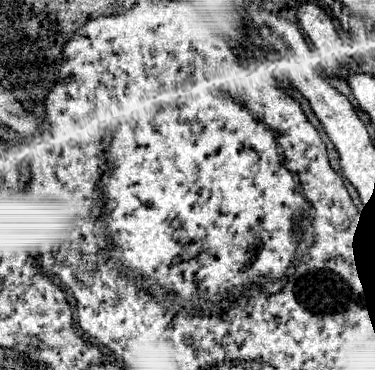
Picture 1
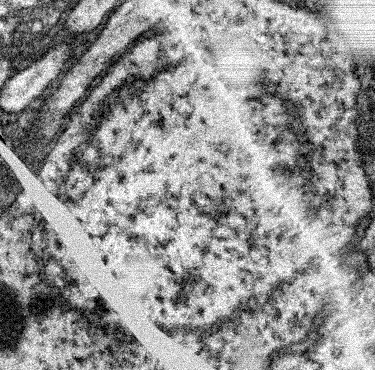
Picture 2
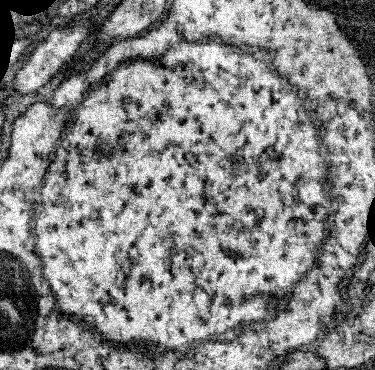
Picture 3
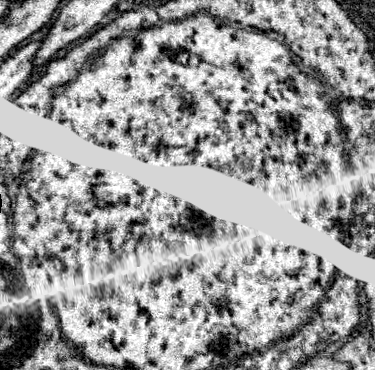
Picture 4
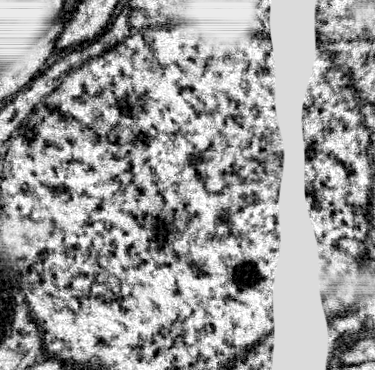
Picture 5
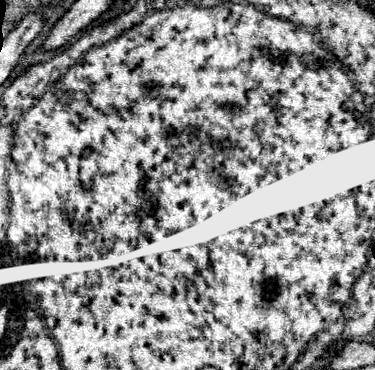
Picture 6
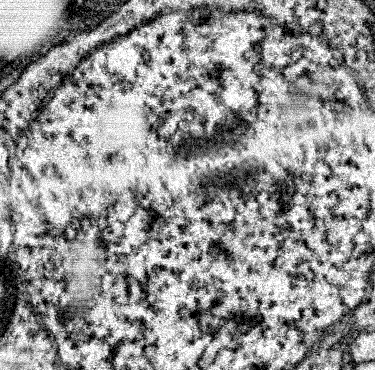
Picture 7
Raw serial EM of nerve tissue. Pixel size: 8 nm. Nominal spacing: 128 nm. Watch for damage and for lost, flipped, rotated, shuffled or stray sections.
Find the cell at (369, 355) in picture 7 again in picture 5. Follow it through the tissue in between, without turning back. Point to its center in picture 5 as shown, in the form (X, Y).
(371, 349)

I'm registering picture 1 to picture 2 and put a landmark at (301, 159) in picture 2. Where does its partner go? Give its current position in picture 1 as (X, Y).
(70, 173)

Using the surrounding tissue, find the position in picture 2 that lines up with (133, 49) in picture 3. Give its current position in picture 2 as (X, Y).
(148, 47)

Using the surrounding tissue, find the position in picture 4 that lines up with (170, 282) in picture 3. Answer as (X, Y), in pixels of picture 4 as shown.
(174, 290)

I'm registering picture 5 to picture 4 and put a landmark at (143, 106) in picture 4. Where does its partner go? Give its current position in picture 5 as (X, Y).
(130, 121)

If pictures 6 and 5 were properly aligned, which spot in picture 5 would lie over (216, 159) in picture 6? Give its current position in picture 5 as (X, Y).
(203, 170)

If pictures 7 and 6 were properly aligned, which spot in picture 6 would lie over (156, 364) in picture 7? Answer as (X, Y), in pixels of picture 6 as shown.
(151, 369)

